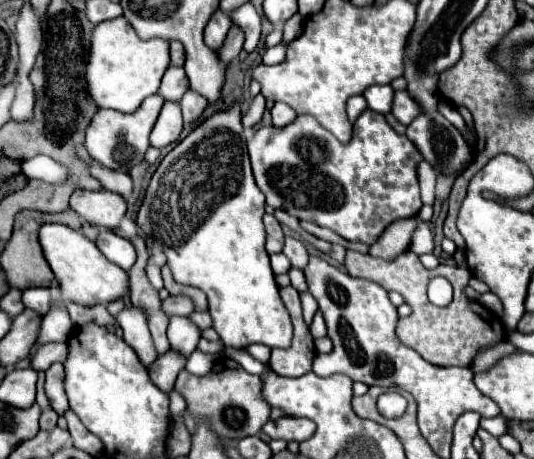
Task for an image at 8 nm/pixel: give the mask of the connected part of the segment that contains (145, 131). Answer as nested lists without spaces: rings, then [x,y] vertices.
[[[153,94],[143,104],[133,112],[133,114],[123,114],[117,110],[99,110],[87,128],[87,138],[85,138],[85,148],[89,156],[97,162],[101,162],[109,170],[127,170],[135,164],[141,164],[145,158],[145,152],[149,148],[149,134],[155,126],[155,120],[161,112],[163,106],[163,96]]]

